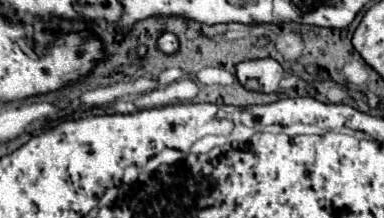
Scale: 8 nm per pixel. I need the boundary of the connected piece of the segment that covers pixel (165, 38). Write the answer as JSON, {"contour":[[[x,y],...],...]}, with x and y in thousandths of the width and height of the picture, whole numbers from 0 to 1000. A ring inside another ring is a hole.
{"contour":[[[424,147],[414,174],[409,174],[409,220],[424,239],[424,248],[451,248],[461,239],[466,220],[466,183],[461,165],[451,165],[451,147]]]}

